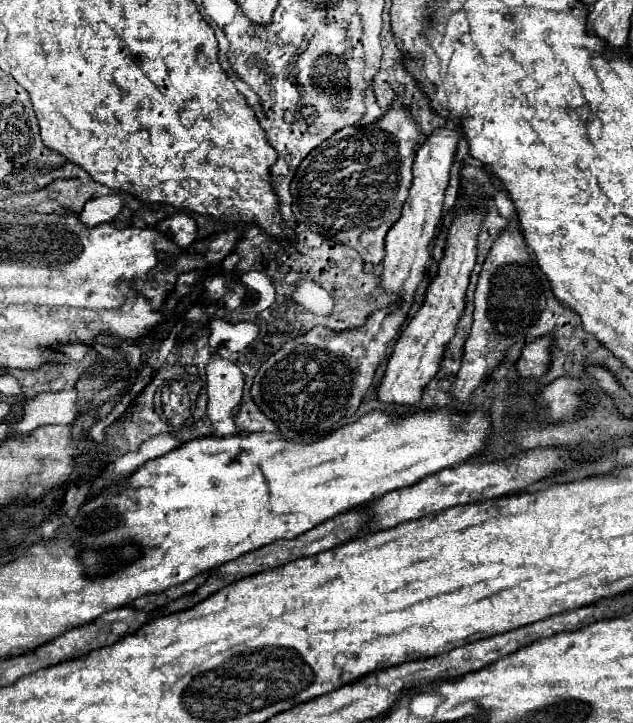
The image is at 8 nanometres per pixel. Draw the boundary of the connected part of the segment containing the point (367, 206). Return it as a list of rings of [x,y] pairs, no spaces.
[[[394,100],[388,112],[368,126],[346,126],[334,132],[302,160],[292,178],[290,192],[294,198],[294,216],[312,232],[320,236],[334,236],[338,244],[358,250],[366,268],[376,268],[384,258],[384,236],[388,228],[400,218],[400,210],[408,198],[408,190],[412,186],[412,162],[420,136],[422,134],[416,118],[400,100]]]

